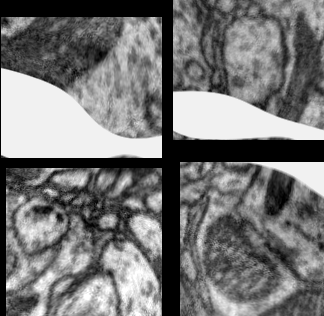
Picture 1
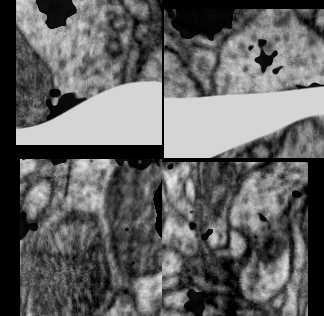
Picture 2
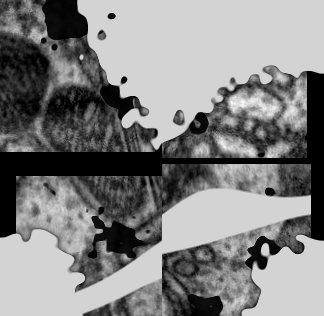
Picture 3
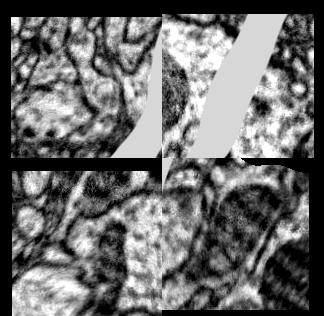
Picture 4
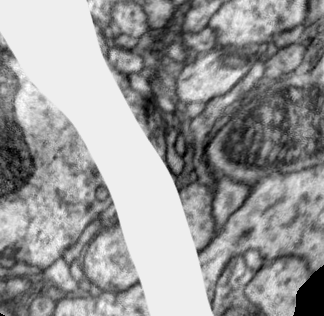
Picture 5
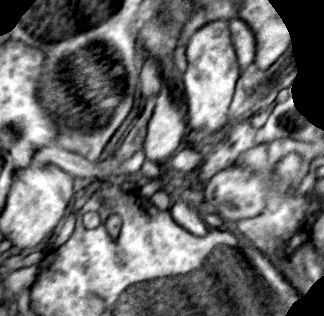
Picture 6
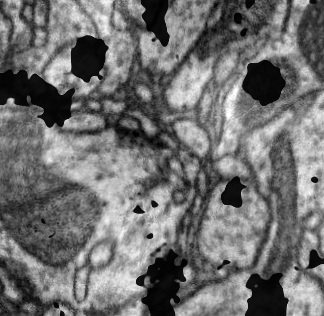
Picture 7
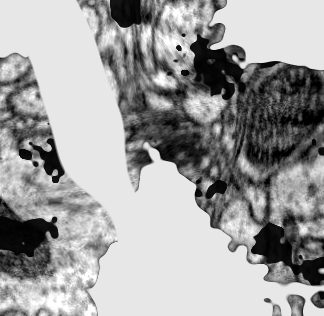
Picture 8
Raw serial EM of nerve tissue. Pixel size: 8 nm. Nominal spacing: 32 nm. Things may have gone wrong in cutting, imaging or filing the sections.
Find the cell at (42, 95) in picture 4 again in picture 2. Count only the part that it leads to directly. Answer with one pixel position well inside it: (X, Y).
(166, 262)

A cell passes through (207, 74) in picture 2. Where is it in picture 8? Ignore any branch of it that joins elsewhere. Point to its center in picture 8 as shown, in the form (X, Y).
(258, 198)

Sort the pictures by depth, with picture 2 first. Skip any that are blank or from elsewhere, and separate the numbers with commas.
2, 5, 8, 3, 6, 1, 7, 4

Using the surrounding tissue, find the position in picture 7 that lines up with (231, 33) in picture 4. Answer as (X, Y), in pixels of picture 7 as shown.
(125, 134)

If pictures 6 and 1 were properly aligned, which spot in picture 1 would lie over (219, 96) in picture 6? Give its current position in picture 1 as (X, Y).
(127, 277)

